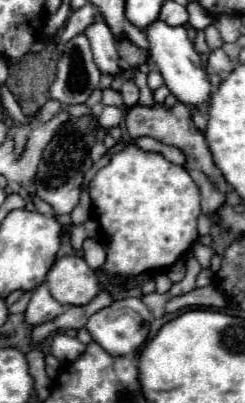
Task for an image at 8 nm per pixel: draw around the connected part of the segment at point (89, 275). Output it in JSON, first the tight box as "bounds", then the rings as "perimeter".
{"bounds":[46,254,100,304],"perimeter":[[[70,254],[54,262],[46,286],[60,304],[88,304],[100,290],[98,276],[82,256]]]}

